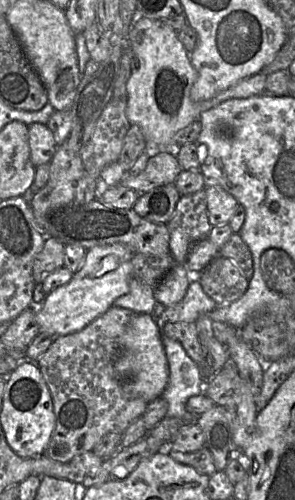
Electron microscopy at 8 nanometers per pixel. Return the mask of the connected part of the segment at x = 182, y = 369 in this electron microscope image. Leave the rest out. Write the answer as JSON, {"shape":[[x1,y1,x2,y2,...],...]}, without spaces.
{"shape":[[156,303,152,316,155,317,158,325,169,366,169,380,162,394,168,403,166,417,197,422,199,416,191,415,186,409,186,404,190,397,203,393,205,377,182,345,164,334,166,322,162,320,161,315,165,309,164,305]]}

